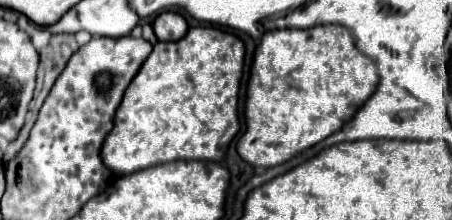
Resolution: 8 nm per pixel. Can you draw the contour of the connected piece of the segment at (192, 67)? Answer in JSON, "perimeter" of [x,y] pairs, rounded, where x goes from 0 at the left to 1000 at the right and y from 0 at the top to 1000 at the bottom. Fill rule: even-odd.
{"perimeter":[[[469,118],[416,127],[412,164],[389,191],[345,191],[336,245],[288,373],[257,509],[252,591],[230,636],[230,745],[270,800],[385,727],[491,727],[509,645],[531,600],[527,455],[540,245],[540,191],[527,164]]]}

